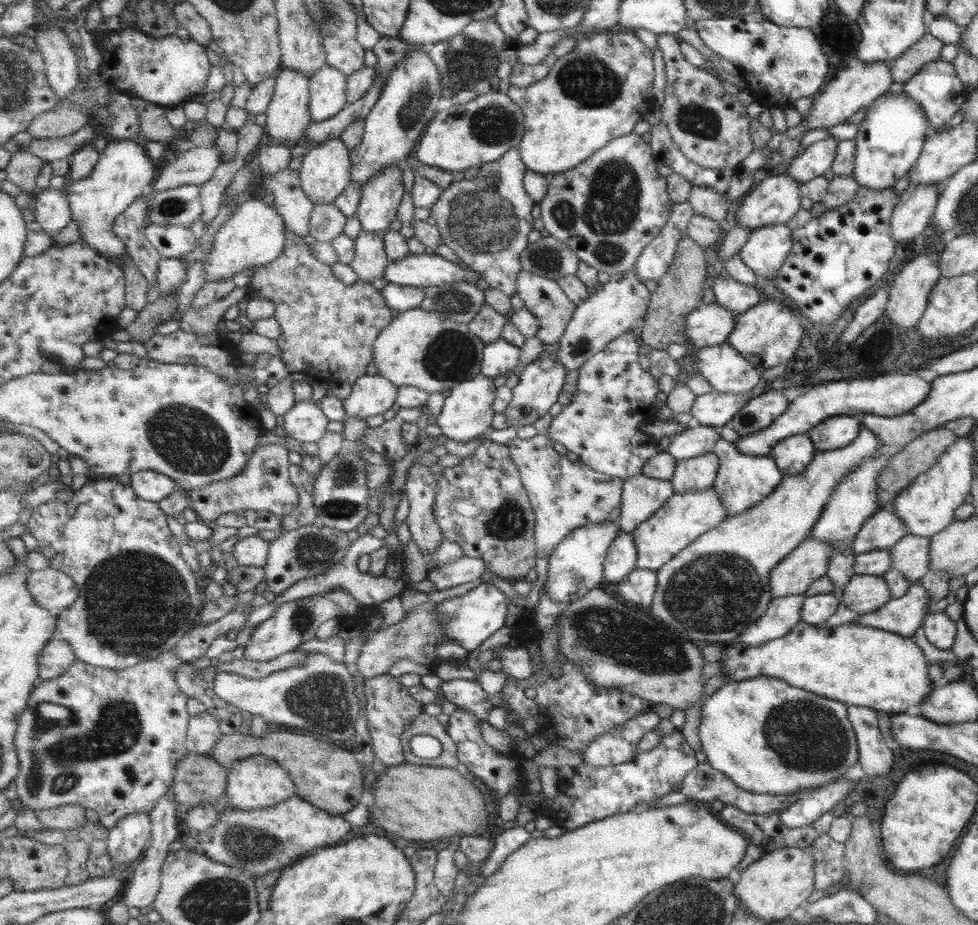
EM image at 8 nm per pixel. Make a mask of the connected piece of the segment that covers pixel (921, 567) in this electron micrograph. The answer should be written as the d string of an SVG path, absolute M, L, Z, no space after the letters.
M906 533L892 549L894 567L911 584L919 581L929 571L928 549L930 549L930 537L914 536Z

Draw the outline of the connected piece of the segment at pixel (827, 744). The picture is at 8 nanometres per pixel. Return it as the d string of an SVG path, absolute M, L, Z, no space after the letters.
M774 677L731 681L708 697L702 705L700 740L707 763L752 794L790 794L817 788L841 778L859 761L857 738L847 715L847 705L794 688Z

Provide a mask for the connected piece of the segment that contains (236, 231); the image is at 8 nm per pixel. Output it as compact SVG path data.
M259 196L241 200L237 211L215 234L214 247L209 251L207 282L231 281L244 270L266 266L279 260L287 248L287 222L276 205L270 206Z

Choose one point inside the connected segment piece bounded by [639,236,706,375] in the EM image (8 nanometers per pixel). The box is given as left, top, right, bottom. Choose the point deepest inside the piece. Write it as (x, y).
(679, 294)

